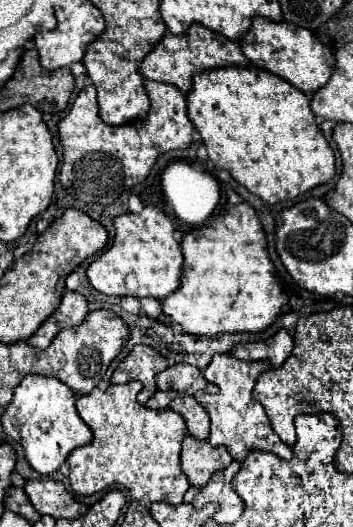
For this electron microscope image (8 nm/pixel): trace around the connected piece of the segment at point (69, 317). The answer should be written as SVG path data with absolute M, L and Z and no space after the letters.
M66 291L56 313L52 313L26 343L30 343L32 347L38 347L38 349L46 349L62 329L78 327L86 315L88 315L88 303L84 299L84 295Z

